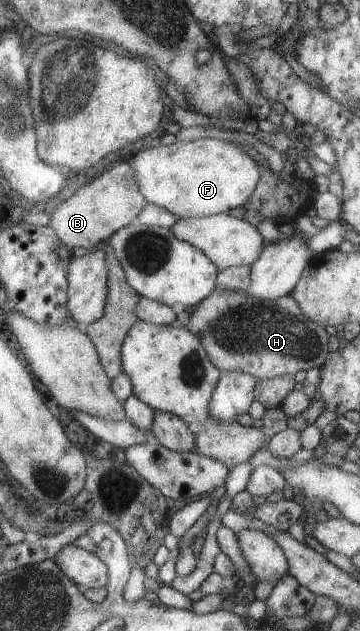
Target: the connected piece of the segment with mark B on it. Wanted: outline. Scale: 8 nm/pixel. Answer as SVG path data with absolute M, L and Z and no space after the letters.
M131 161L117 162L113 168L103 171L94 181L89 181L69 199L65 199L51 214L48 226L69 248L79 246L89 253L121 228L133 224L147 203Z

